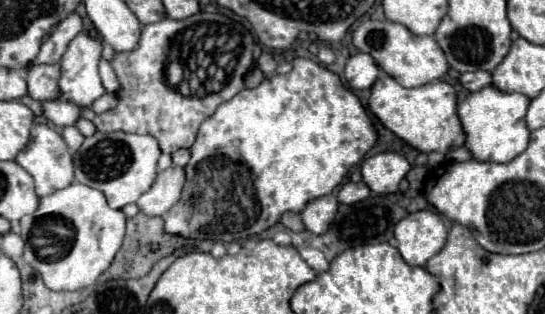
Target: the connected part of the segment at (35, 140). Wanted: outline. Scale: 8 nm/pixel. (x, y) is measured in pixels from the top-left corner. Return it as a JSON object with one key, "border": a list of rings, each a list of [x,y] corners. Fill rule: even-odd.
{"border":[[[42,122],[34,124],[30,142],[26,144],[26,148],[22,152],[18,152],[16,162],[34,178],[38,196],[48,196],[50,192],[62,190],[74,182],[74,164],[72,164],[68,146],[66,146],[64,138],[56,130],[52,130],[48,124],[42,124]]]}

